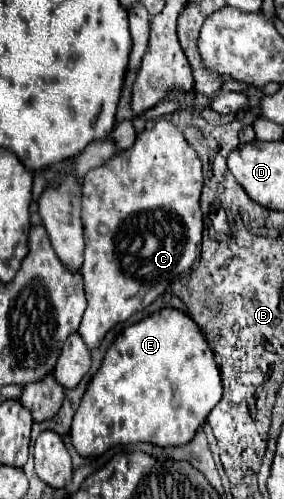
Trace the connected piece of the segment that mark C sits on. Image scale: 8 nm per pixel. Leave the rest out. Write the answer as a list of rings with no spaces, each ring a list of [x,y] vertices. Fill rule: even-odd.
[[[157,120],[153,130],[141,132],[127,152],[87,172],[81,196],[87,244],[81,274],[87,310],[77,332],[89,350],[97,348],[115,324],[147,308],[171,282],[199,264],[201,188],[201,160],[169,120]]]

